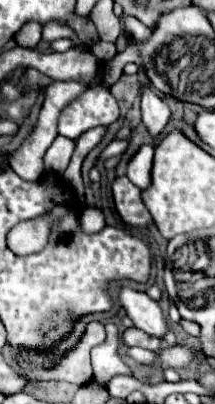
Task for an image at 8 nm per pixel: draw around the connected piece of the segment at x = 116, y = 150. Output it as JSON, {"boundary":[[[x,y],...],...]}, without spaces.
{"boundary":[[[114,139],[104,151],[102,151],[102,159],[110,159],[114,155],[122,155],[128,149],[130,139]]]}

